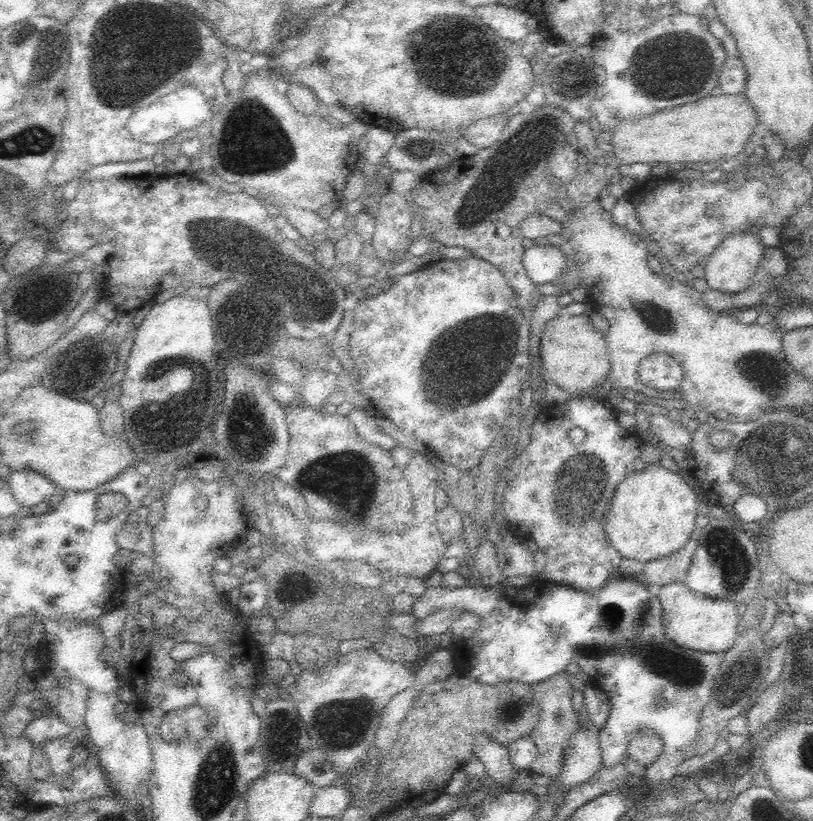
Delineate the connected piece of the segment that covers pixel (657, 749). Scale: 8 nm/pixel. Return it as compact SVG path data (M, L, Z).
M639 730L630 736L626 754L647 768L659 758L662 750L662 739L656 731Z

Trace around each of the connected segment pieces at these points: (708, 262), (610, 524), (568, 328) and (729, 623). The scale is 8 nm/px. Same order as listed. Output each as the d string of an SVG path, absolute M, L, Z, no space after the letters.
M756 232L750 234L734 234L728 240L722 240L714 252L703 262L706 269L705 282L711 290L736 294L753 285L753 278L762 261L765 247L757 239Z
M660 464L645 465L641 471L636 470L635 472L640 472L640 474L628 476L616 488L610 510L606 514L606 534L612 542L612 546L620 552L620 556L634 558L634 560L640 560L640 562L648 562L649 560L668 556L668 554L680 550L688 542L695 528L696 516L698 516L696 508L699 504L699 491L692 488L692 485L688 485L680 472L669 471Z
M558 315L546 323L540 332L540 359L546 370L545 381L568 390L572 397L580 397L607 384L611 370L611 355L600 331L591 324L591 318L584 315Z
M674 582L663 586L659 592L659 599L663 608L664 632L672 641L692 650L702 652L714 652L722 654L730 650L735 645L738 638L738 624L741 621L741 612L731 600L720 600L720 616L698 616L698 608L704 612L704 598L698 598L698 593L694 592L684 582Z

